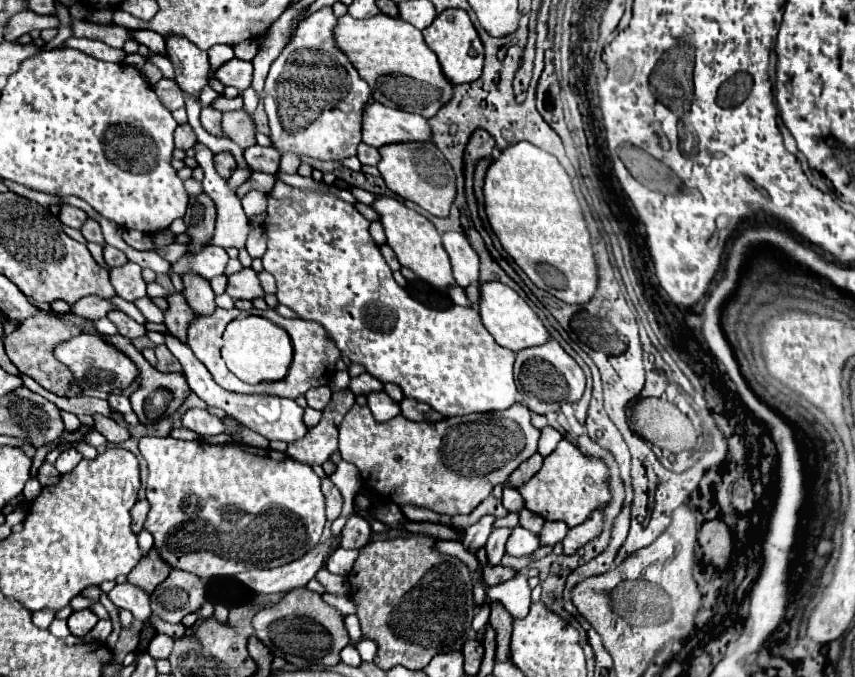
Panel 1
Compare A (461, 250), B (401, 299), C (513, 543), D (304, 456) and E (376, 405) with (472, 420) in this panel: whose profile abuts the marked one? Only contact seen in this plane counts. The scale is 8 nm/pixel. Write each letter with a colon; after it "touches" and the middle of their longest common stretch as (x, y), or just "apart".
A: apart
B: touches (481, 412)
C: apart
D: touches (339, 425)
E: touches (375, 419)

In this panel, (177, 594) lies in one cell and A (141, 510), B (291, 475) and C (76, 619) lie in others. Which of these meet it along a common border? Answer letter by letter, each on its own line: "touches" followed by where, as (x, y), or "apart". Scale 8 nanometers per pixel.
A: apart
B: touches (189, 573)
C: apart

